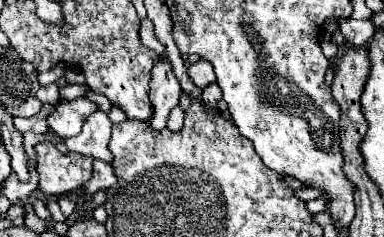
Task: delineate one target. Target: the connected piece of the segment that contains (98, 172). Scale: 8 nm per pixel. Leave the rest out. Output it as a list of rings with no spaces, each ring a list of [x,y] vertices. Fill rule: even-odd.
[[[99,159],[93,163],[93,177],[83,185],[83,195],[93,195],[95,191],[109,189],[115,185],[115,173],[113,167],[107,163],[99,163]]]

